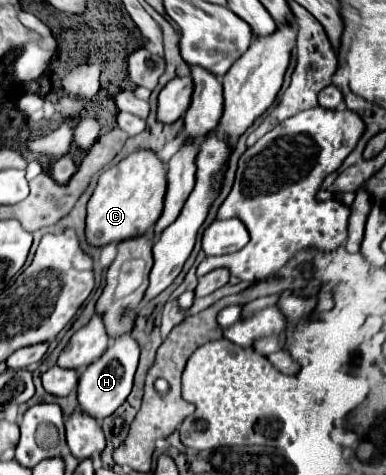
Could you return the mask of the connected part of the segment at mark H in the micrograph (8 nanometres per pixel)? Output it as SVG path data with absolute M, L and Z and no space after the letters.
M131 334L117 336L109 342L109 348L103 352L101 358L97 358L79 378L79 406L83 412L103 420L107 414L113 414L121 402L125 402L127 394L131 392L133 386L133 374L137 370L137 360L139 360L139 344Z

